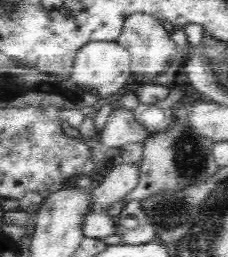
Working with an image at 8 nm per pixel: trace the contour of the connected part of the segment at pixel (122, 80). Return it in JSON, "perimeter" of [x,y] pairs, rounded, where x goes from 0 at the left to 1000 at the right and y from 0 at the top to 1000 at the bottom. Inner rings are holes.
{"perimeter":[[[513,160],[386,163],[338,198],[320,245],[316,315],[434,381],[474,381],[500,362],[518,366],[518,354],[561,323],[579,292],[566,241],[561,195]]]}

